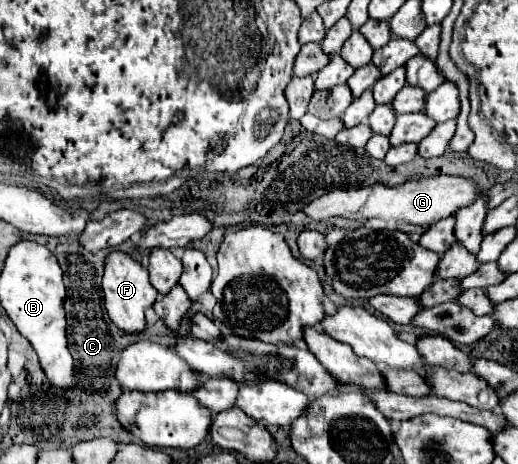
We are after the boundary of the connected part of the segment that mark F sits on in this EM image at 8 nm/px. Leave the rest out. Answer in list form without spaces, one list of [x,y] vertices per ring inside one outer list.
[[[112,252],[106,260],[106,272],[102,278],[102,292],[104,292],[104,306],[108,310],[110,320],[128,334],[138,334],[146,328],[146,310],[156,302],[158,292],[152,288],[148,280],[148,270],[132,260],[124,252]]]

